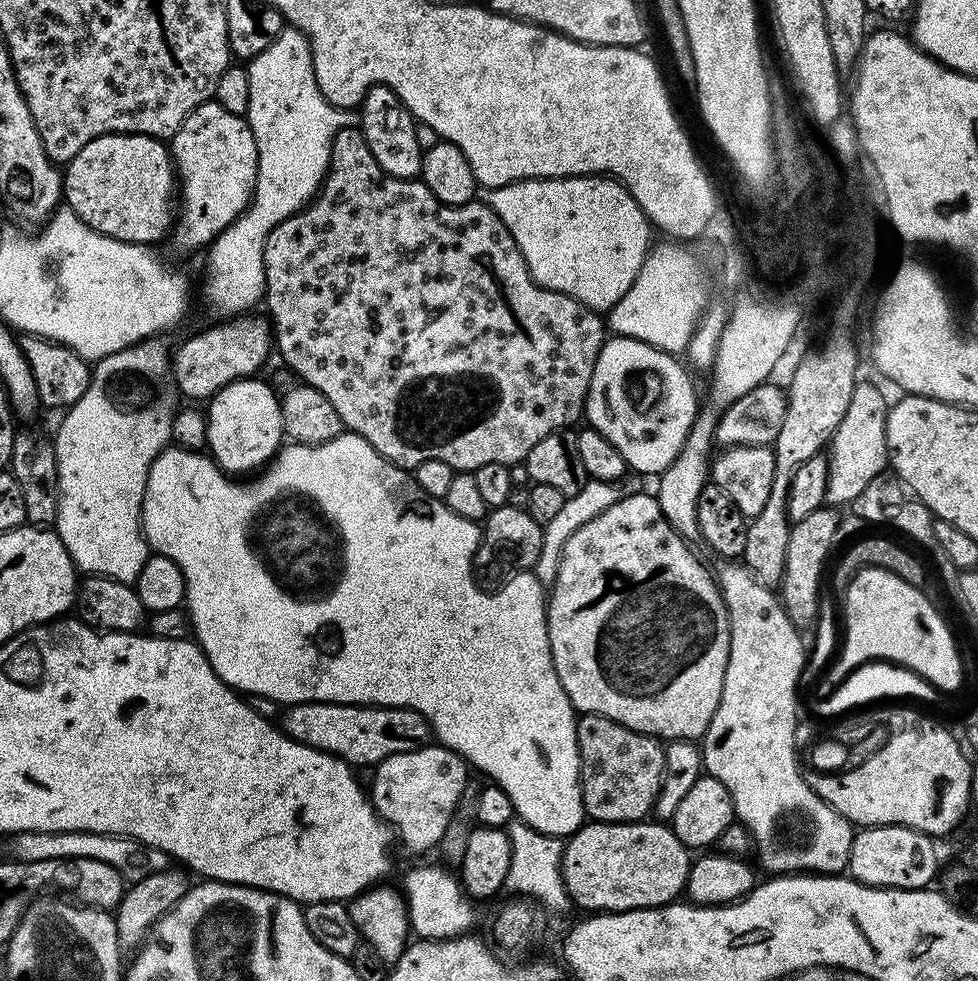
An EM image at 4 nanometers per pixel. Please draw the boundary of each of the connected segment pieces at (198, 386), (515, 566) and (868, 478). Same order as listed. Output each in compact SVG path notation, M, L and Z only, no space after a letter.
M256 314L229 319L224 322L228 324L200 332L174 348L170 360L170 376L171 379L176 379L181 394L192 399L189 401L207 401L228 383L244 377L255 377L260 372L259 368L268 360L268 351L273 351L274 333L271 323L263 315L252 315Z
M505 506L491 509L487 520L483 521L480 545L476 547L475 575L485 585L496 586L532 570L542 553L543 532L541 524L534 522L523 508Z
M861 379L854 386L854 395L850 397L850 410L846 410L846 418L842 418L842 426L832 435L830 451L827 453L828 458L828 495L827 503L832 506L851 505L852 501L874 482L874 478L885 475L889 467L888 443L886 442L886 422L888 421L888 410L890 400L884 397L884 392L876 384Z

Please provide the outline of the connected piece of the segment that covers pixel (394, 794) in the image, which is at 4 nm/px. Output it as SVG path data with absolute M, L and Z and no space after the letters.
M429 746L381 760L375 765L374 772L376 777L372 780L372 788L370 784L370 799L381 820L394 829L399 843L401 840L410 851L428 852L431 848L433 851L439 845L442 834L446 834L446 826L450 826L450 818L462 798L464 785L469 783L469 765L449 748Z

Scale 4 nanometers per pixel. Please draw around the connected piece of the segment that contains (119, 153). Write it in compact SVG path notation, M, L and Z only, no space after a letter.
M110 134L102 138L94 138L94 142L86 142L86 146L82 146L82 150L78 150L78 154L74 154L74 158L68 161L62 172L64 178L64 194L63 203L74 214L78 214L78 218L82 222L86 222L86 226L90 226L96 232L101 232L103 236L109 236L115 240L120 240L123 244L142 244L145 246L156 246L160 239L169 235L170 229L174 224L174 206L172 210L172 188L177 187L178 177L174 171L174 161L169 145L163 139L154 136L139 136L138 134Z

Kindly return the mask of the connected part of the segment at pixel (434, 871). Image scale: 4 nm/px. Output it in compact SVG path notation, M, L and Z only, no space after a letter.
M424 864L405 874L402 895L407 901L408 923L411 931L425 940L455 940L456 937L473 931L472 923L476 920L476 912L472 909L473 901L459 879L453 873L451 876L447 867L439 867Z

